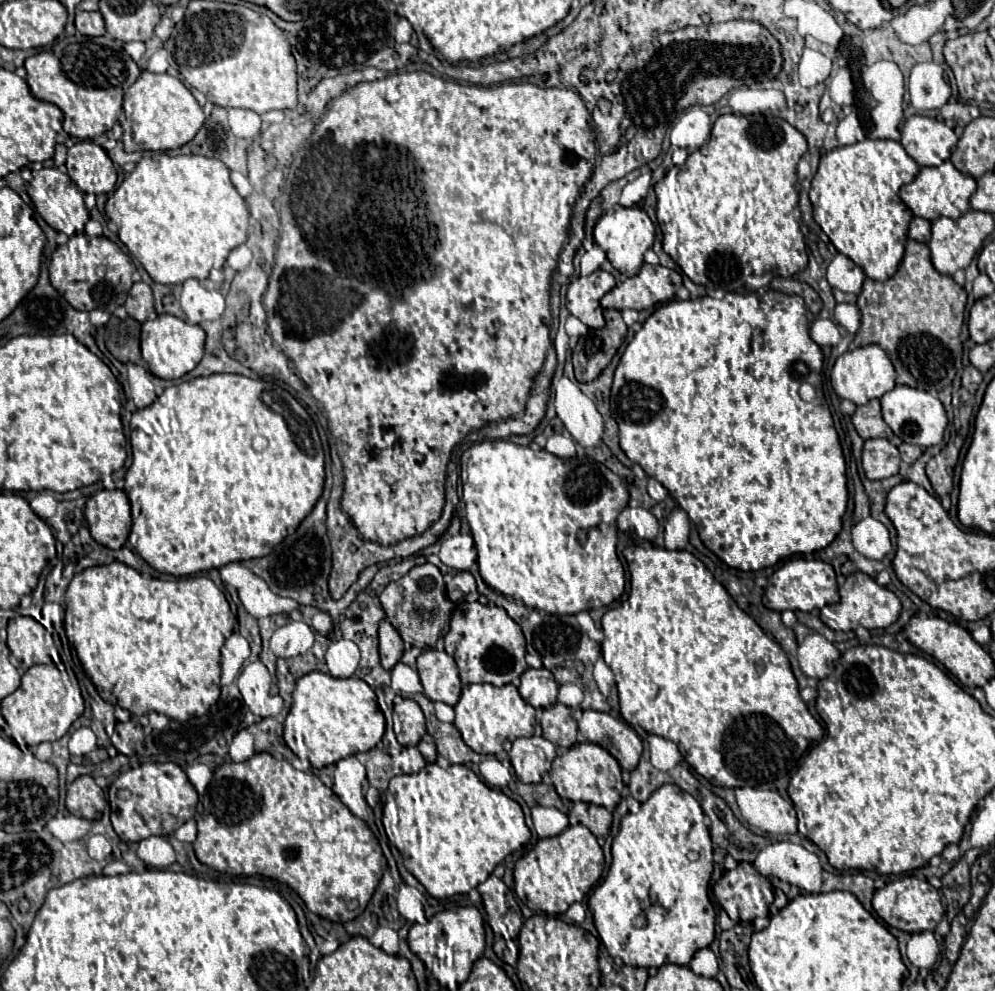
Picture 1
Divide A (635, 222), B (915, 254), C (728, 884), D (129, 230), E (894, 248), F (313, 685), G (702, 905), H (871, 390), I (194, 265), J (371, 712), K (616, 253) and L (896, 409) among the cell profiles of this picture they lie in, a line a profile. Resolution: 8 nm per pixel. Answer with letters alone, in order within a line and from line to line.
A K
B
C
D I
E
F J
G
H
L

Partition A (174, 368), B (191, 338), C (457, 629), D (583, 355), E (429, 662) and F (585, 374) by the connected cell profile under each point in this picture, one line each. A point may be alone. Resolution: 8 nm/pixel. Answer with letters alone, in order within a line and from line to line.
A B
C
D F
E

